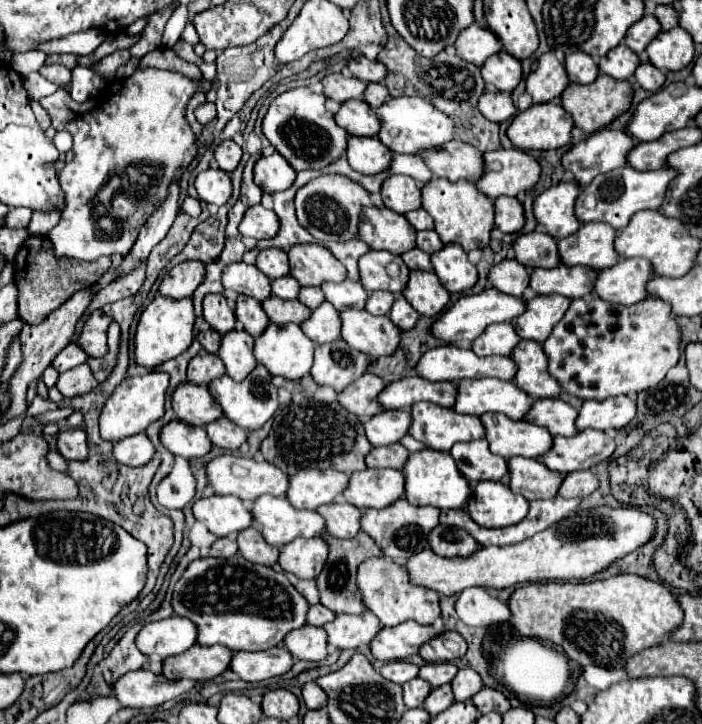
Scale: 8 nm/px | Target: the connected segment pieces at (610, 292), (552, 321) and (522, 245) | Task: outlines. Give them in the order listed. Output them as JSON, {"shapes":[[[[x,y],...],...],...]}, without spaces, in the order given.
{"shapes":[[[[624,258],[616,266],[598,274],[594,294],[608,302],[632,306],[650,296],[646,290],[650,278],[654,278],[650,262],[644,258]]],[[[560,294],[536,296],[534,300],[528,300],[526,314],[514,320],[518,336],[542,344],[550,336],[554,326],[562,320],[568,306],[570,306],[570,298]]],[[[530,232],[514,242],[516,260],[530,268],[554,268],[560,264],[558,240],[550,234]]]]}

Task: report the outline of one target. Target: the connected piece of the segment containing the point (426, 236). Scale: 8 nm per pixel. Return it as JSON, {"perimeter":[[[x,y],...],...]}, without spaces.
{"perimeter":[[[424,230],[424,232],[418,232],[416,246],[420,250],[424,250],[426,254],[434,254],[434,252],[442,250],[442,240],[438,238],[438,234],[434,230]]]}

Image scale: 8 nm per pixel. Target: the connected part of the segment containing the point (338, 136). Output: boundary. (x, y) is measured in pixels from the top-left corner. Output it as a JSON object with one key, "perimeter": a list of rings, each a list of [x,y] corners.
{"perimeter":[[[294,88],[284,94],[280,94],[268,108],[262,132],[268,138],[268,142],[282,154],[290,166],[300,170],[322,170],[330,166],[330,162],[336,162],[346,152],[348,134],[334,122],[334,114],[326,114],[326,96],[316,94],[310,88]]]}

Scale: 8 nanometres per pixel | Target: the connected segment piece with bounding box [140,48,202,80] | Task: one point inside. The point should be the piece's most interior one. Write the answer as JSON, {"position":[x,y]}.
{"position":[165,58]}

